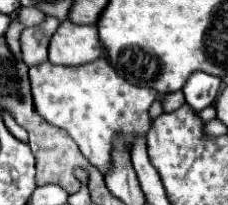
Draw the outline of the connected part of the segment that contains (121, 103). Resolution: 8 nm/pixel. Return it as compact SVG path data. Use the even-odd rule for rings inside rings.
M103 57L77 67L51 65L47 61L29 69L29 81L35 111L47 123L69 131L85 159L101 175L109 175L111 171L111 155L115 149L117 135L121 137L123 145L131 151L135 139L145 137L153 125L149 107L155 101L157 91L151 87L147 89L127 83Z

